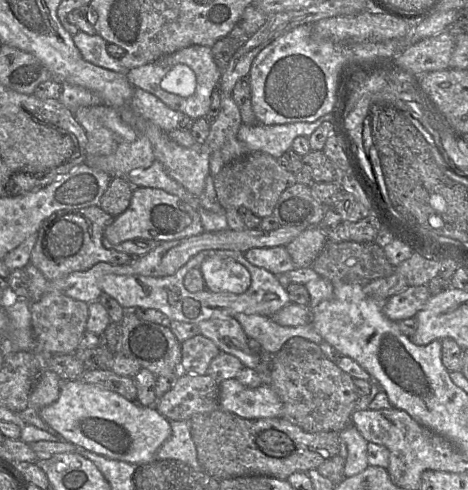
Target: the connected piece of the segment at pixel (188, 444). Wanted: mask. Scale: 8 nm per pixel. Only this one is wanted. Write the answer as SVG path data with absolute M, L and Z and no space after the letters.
M189 420L170 421L171 436L160 446L155 460L178 460L196 471L203 471L190 433Z

